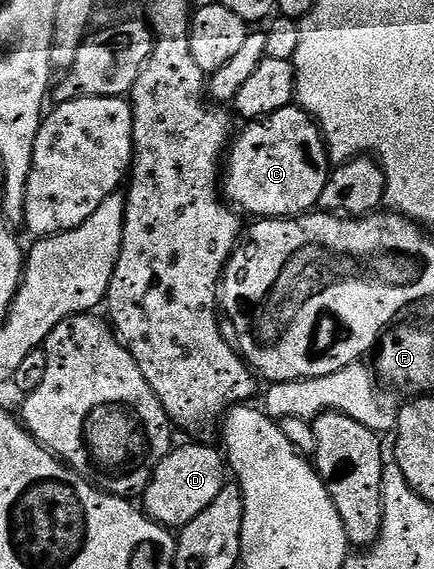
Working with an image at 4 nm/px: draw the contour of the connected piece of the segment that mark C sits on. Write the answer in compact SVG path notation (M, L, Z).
M290 104L259 123L243 127L244 134L231 142L226 153L222 189L227 200L237 210L253 213L256 219L299 217L315 210L330 172L328 146L316 119L305 109Z

